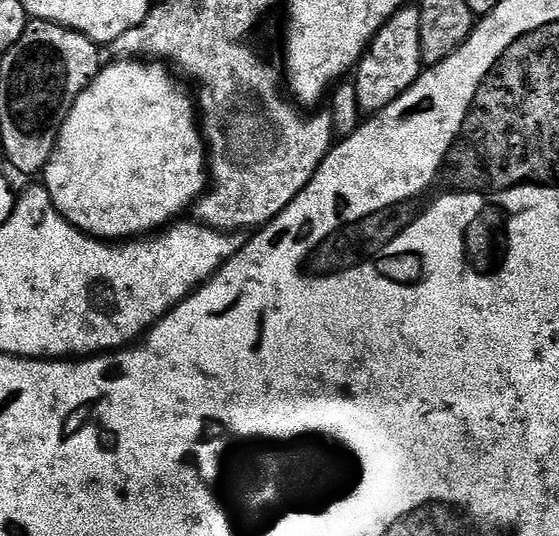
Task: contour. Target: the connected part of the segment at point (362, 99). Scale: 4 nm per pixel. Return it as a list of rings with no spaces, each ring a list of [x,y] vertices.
[[[405,6],[391,16],[378,30],[376,37],[368,43],[368,49],[354,69],[354,83],[358,90],[358,106],[361,113],[375,114],[390,106],[424,71],[422,58],[422,14],[419,7]]]

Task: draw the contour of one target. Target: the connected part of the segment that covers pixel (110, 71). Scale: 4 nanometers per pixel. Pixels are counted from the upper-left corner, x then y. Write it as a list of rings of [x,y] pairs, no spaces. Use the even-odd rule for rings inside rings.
[[[116,58],[113,64],[105,63],[100,72],[74,102],[66,122],[56,139],[48,167],[42,173],[42,183],[47,188],[57,210],[76,228],[81,228],[89,236],[95,236],[109,242],[123,242],[129,238],[139,238],[153,230],[163,229],[173,223],[184,211],[191,209],[204,195],[210,183],[210,157],[198,123],[198,108],[188,97],[188,92],[168,73],[169,65],[164,62],[149,62],[144,58]]]

